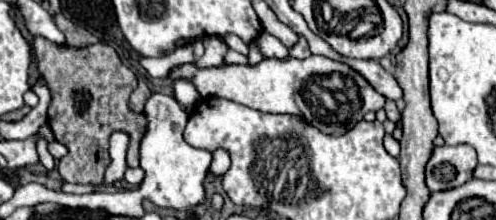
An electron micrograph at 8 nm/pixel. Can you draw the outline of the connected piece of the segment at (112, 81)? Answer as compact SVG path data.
M35 37L33 49L39 73L45 77L51 91L47 123L53 137L69 149L69 153L57 161L61 179L69 183L101 183L103 173L111 163L109 135L117 129L131 137L127 167L139 167L139 143L147 119L127 107L129 95L137 87L137 77L121 63L115 49L105 43L77 49L71 45L55 45L45 37Z

